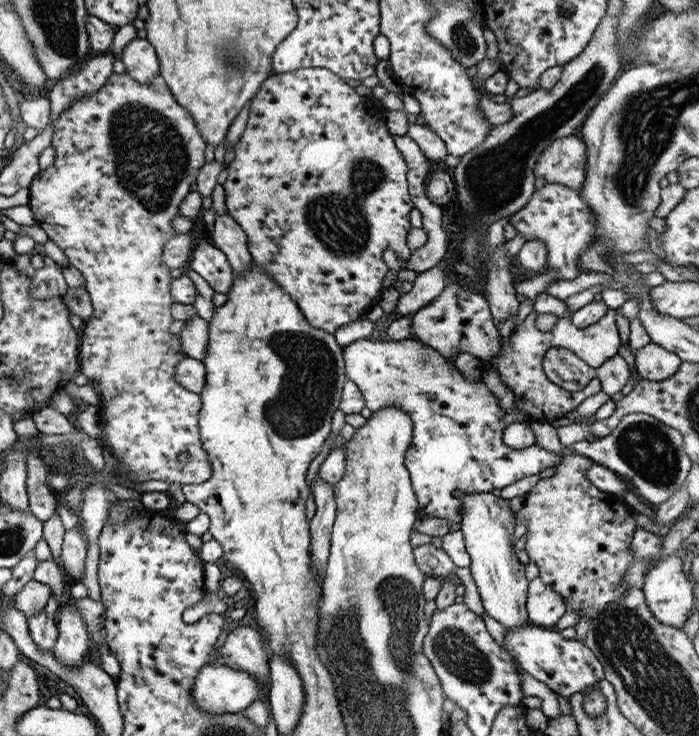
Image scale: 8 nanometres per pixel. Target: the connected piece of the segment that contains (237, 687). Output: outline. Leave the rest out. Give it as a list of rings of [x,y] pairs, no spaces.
[[[218,662],[216,666],[209,663],[204,665],[195,675],[194,683],[192,686],[192,703],[202,710],[202,712],[208,712],[208,714],[235,714],[236,712],[241,712],[243,709],[247,708],[253,701],[255,701],[259,696],[258,682],[252,678],[249,673],[245,671],[237,671],[231,667],[225,667],[225,664]]]

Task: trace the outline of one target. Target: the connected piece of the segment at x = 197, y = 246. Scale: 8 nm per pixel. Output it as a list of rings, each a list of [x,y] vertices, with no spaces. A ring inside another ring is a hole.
[[[198,236],[193,246],[189,268],[215,291],[224,293],[232,285],[234,273],[226,257],[207,239]]]

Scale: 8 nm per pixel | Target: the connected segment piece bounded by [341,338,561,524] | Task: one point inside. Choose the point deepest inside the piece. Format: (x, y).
(456, 447)

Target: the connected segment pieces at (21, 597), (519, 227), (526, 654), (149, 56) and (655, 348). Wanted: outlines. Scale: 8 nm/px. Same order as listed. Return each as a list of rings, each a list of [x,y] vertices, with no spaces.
[[[31,579],[21,586],[19,592],[15,592],[11,606],[19,610],[27,620],[44,610],[49,595],[51,595],[49,586]]]
[[[545,183],[540,190],[535,190],[532,193],[525,206],[512,213],[506,220],[515,228],[516,234],[523,236],[525,241],[543,241],[547,271],[557,272],[554,275],[558,280],[573,280],[579,274],[576,261],[579,260],[581,252],[585,252],[589,246],[593,246],[593,240],[595,240],[594,230],[596,228],[594,228],[593,215],[578,193],[562,185]]]
[[[527,624],[505,632],[503,641],[505,650],[511,657],[515,657],[523,671],[561,696],[568,698],[604,679],[601,664],[583,643],[574,639],[564,640],[554,629]]]
[[[138,37],[130,40],[120,52],[118,58],[123,63],[129,75],[139,84],[150,83],[150,80],[158,74],[158,58],[154,48],[147,42],[147,39]]]
[[[651,342],[633,351],[633,355],[636,374],[641,379],[653,382],[673,376],[682,363],[675,353]]]

